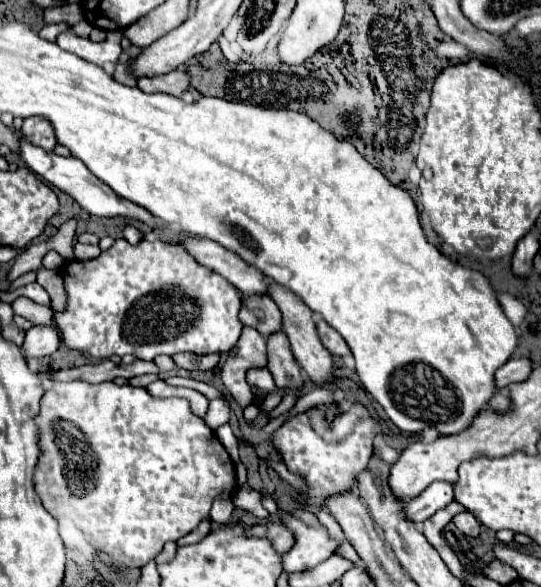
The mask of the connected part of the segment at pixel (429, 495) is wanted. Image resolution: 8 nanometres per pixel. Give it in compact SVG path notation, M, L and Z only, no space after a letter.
M434 482L420 496L416 496L404 504L404 514L406 514L406 518L410 518L420 528L424 520L428 520L438 510L446 508L452 500L454 500L452 484Z

